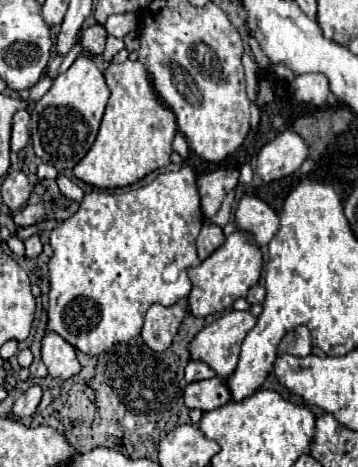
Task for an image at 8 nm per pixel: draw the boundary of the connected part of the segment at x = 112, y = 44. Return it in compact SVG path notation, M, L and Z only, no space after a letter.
M107 37L107 47L105 47L105 53L103 53L103 57L107 59L107 61L111 61L113 59L113 55L115 53L119 53L123 49L123 41L121 39L117 39L117 37Z

